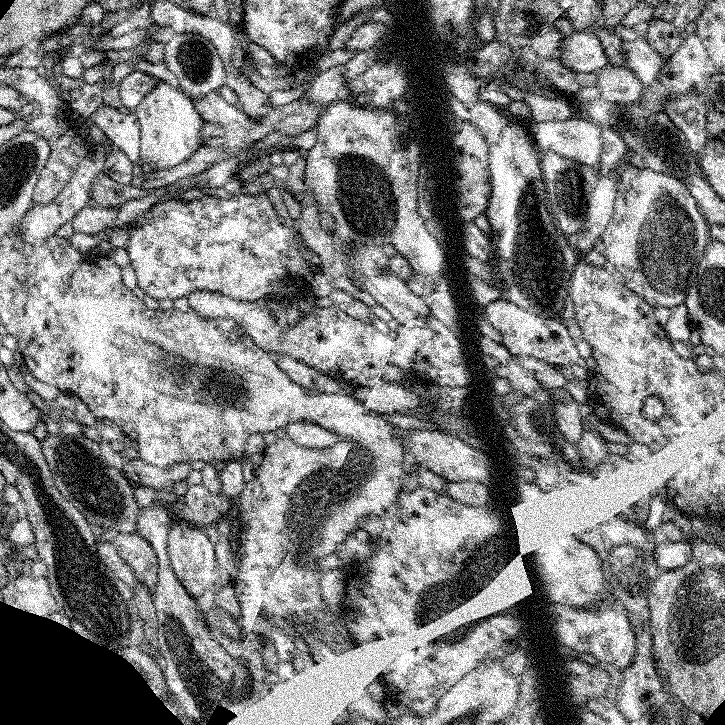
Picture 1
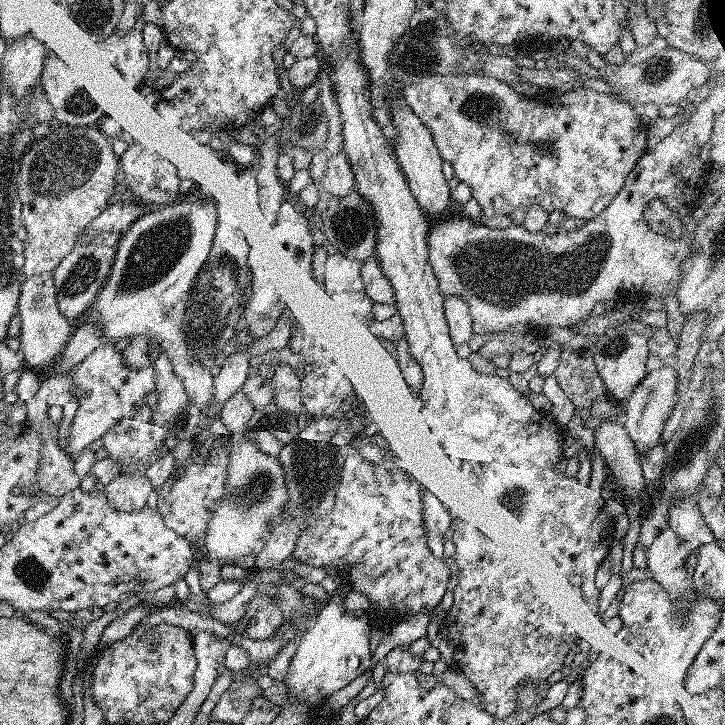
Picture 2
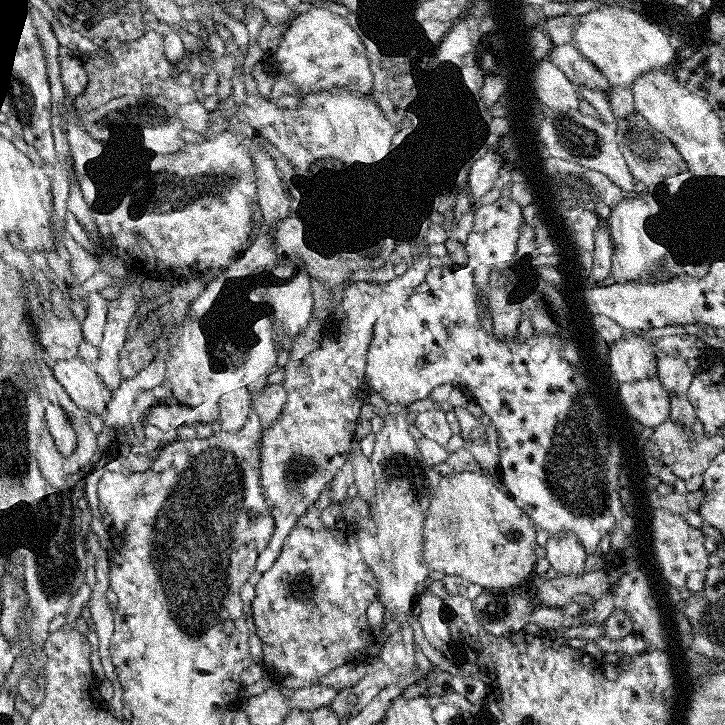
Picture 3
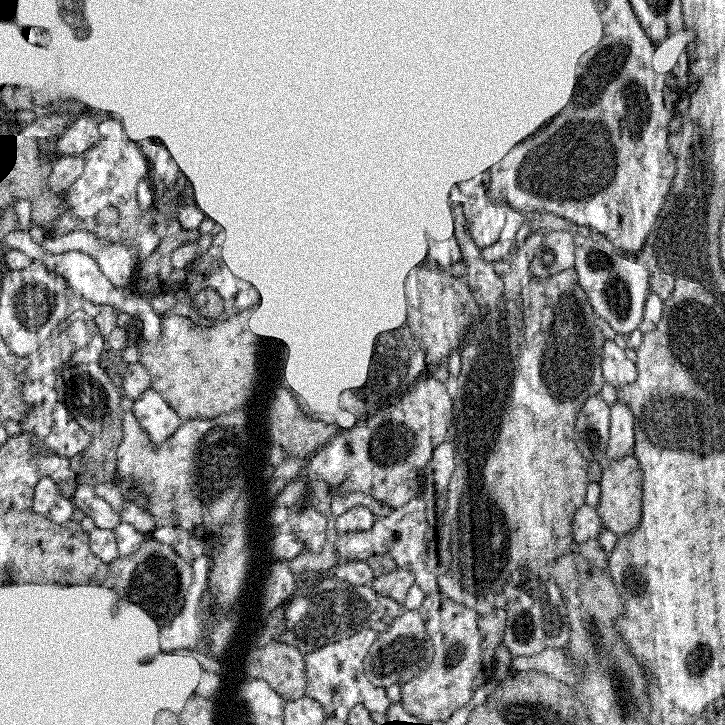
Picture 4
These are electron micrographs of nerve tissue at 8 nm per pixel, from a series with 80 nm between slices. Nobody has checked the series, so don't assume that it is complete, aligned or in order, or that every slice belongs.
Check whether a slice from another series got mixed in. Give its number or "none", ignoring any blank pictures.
4

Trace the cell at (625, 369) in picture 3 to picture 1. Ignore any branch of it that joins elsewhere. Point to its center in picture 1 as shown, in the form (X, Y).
(618, 85)

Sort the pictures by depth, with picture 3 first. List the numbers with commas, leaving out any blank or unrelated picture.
3, 1, 2

